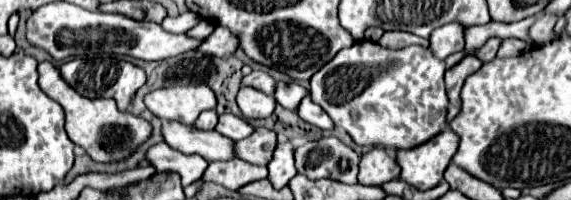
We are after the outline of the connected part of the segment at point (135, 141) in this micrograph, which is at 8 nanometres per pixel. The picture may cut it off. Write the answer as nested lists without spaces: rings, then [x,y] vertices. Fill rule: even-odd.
[[[51,62],[39,64],[39,86],[49,98],[59,102],[61,108],[65,110],[65,130],[67,130],[67,136],[71,138],[71,142],[81,146],[97,162],[113,162],[113,160],[127,158],[151,134],[149,122],[145,122],[143,118],[133,116],[129,112],[119,112],[115,108],[113,100],[103,100],[103,98],[89,100],[89,98],[79,96],[61,78],[59,70]]]

